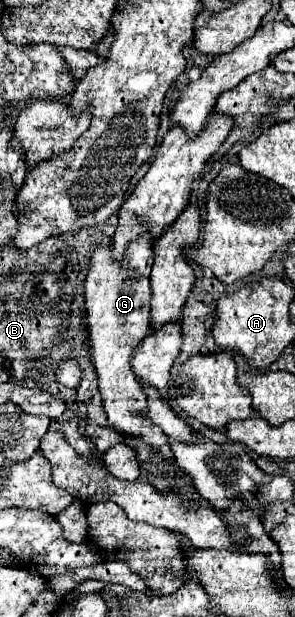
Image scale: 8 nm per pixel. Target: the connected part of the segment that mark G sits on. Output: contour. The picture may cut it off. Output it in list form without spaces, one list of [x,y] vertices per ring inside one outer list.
[[[140,234],[126,246],[126,252],[120,260],[112,258],[112,238],[114,236],[104,236],[104,242],[94,250],[90,270],[84,282],[86,320],[90,328],[94,368],[98,374],[98,390],[102,394],[104,412],[110,428],[148,442],[168,462],[174,462],[168,446],[168,436],[154,422],[142,416],[146,414],[148,400],[130,368],[134,350],[142,344],[150,330],[150,270],[154,262],[152,236]]]

